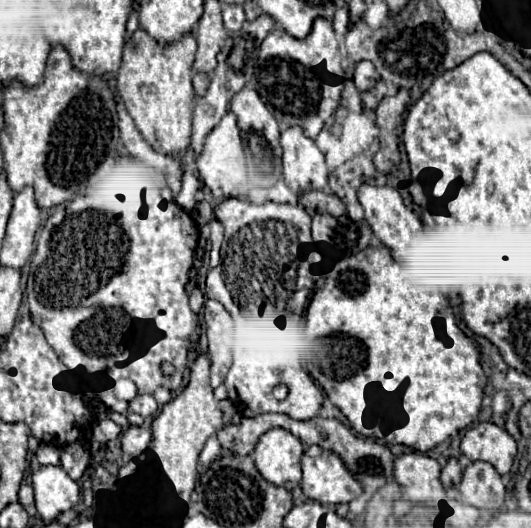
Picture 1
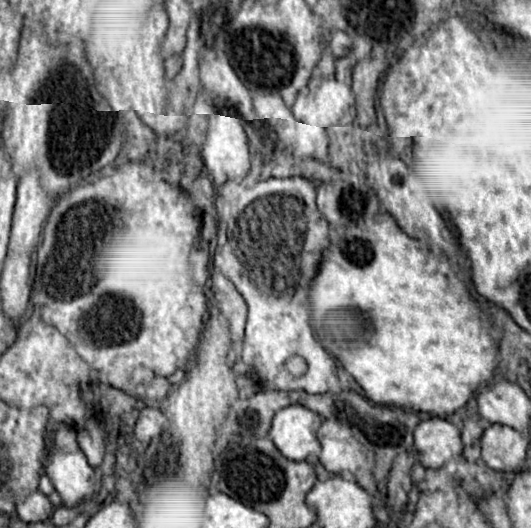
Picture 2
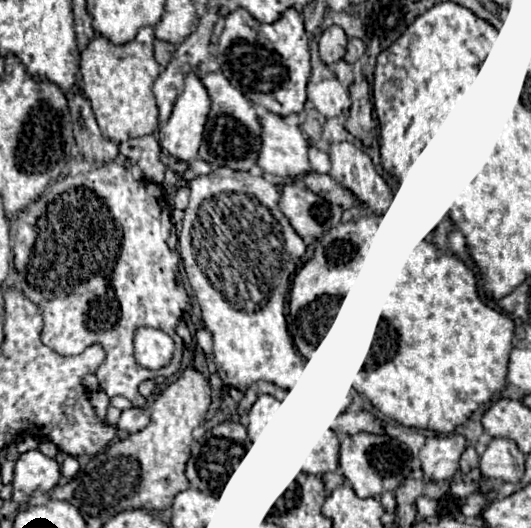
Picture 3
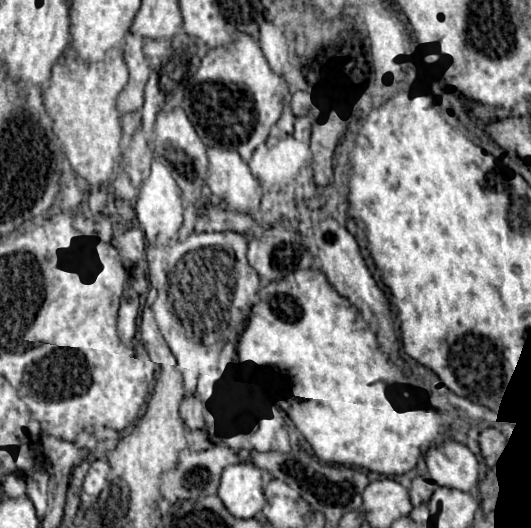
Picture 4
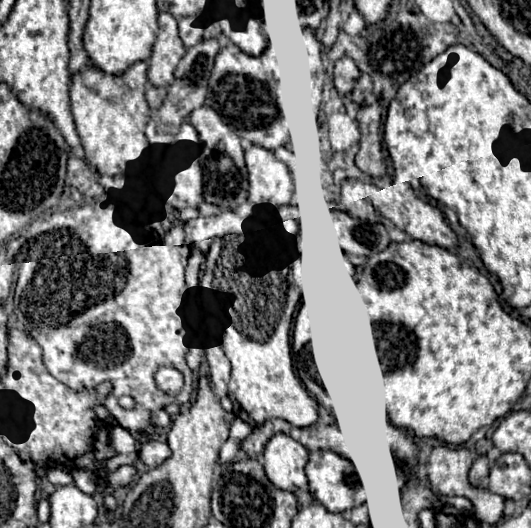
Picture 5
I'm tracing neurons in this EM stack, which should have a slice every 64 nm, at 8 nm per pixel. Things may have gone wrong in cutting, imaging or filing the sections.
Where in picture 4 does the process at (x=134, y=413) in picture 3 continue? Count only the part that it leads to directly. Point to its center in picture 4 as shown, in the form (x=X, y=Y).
(x=95, y=483)

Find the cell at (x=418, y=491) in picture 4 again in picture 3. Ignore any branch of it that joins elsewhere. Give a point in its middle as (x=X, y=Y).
(x=469, y=461)

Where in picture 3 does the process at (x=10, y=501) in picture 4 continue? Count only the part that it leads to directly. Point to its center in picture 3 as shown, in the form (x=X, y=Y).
(x=35, y=474)

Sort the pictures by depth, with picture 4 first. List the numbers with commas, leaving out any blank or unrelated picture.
4, 2, 1, 5, 3

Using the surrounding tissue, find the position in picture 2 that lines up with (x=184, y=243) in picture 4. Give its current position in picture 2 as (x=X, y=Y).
(x=253, y=190)

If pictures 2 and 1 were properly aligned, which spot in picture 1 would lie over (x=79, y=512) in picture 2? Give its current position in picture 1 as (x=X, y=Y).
(x=56, y=523)

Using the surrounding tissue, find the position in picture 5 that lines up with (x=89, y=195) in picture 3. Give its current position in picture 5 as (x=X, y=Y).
(x=74, y=235)

